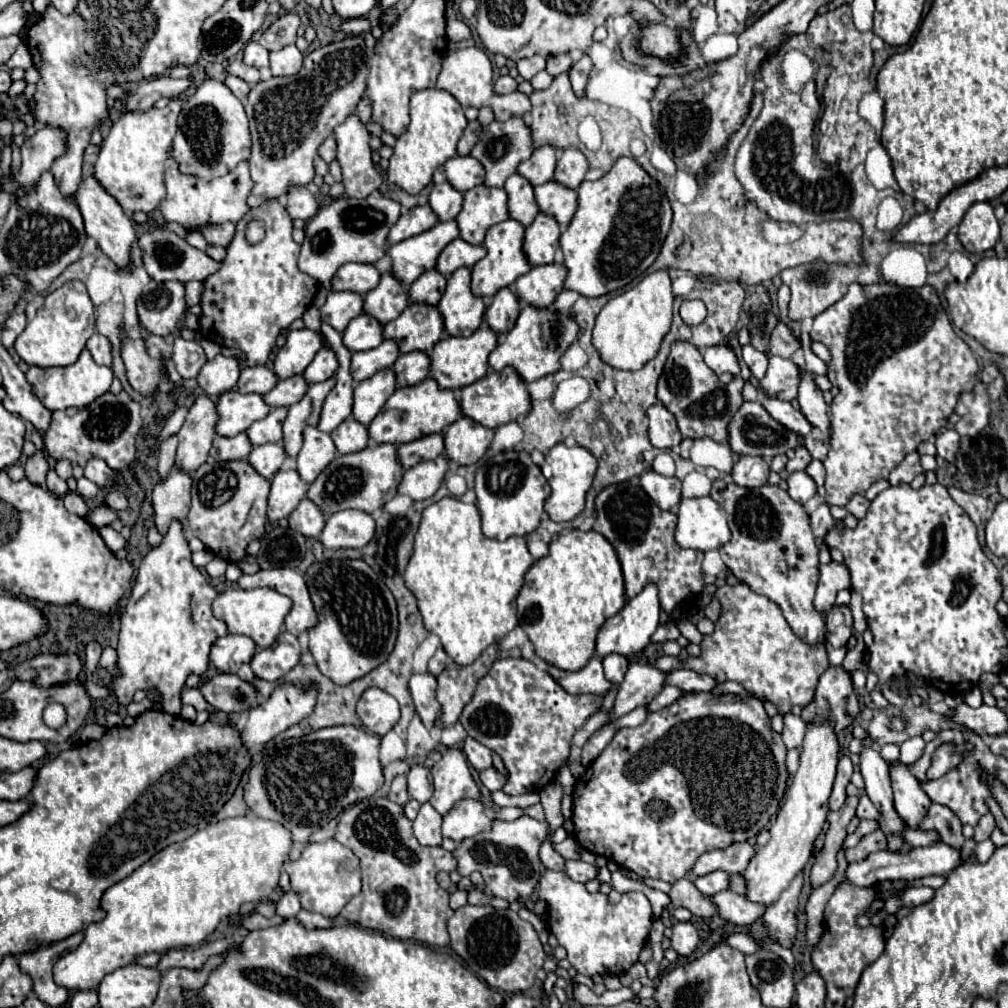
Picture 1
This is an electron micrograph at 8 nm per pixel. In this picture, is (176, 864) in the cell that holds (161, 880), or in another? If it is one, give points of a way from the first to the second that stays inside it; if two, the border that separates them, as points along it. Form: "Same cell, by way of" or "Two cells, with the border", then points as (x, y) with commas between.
Same cell, by way of (159, 870)

